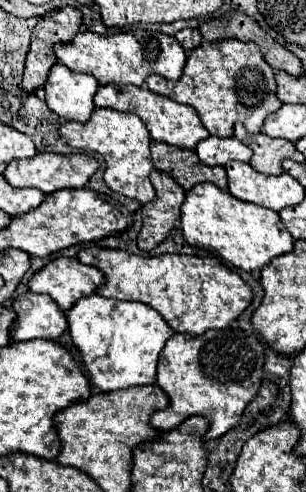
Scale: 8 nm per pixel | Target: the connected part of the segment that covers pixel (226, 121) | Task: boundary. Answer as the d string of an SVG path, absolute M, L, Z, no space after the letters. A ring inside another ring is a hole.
M240 40L202 42L190 52L180 80L172 82L162 76L148 76L146 86L180 104L190 104L198 112L204 128L220 138L232 136L236 122L242 122L252 134L260 132L264 120L282 106L276 96L274 70L266 64L256 44Z

